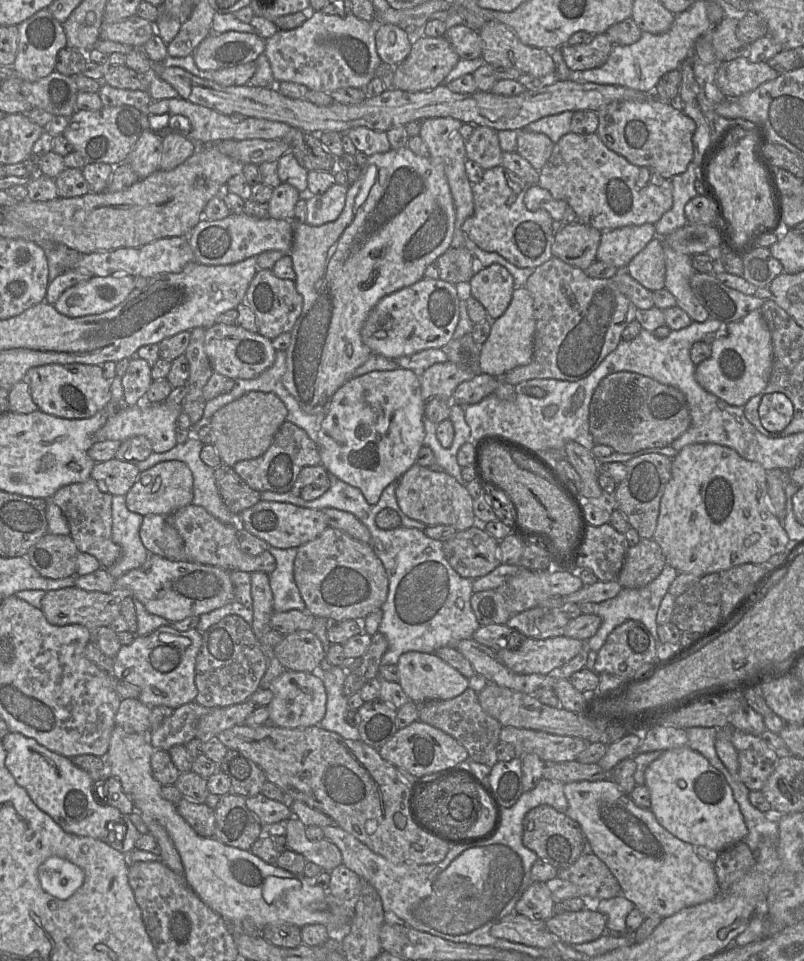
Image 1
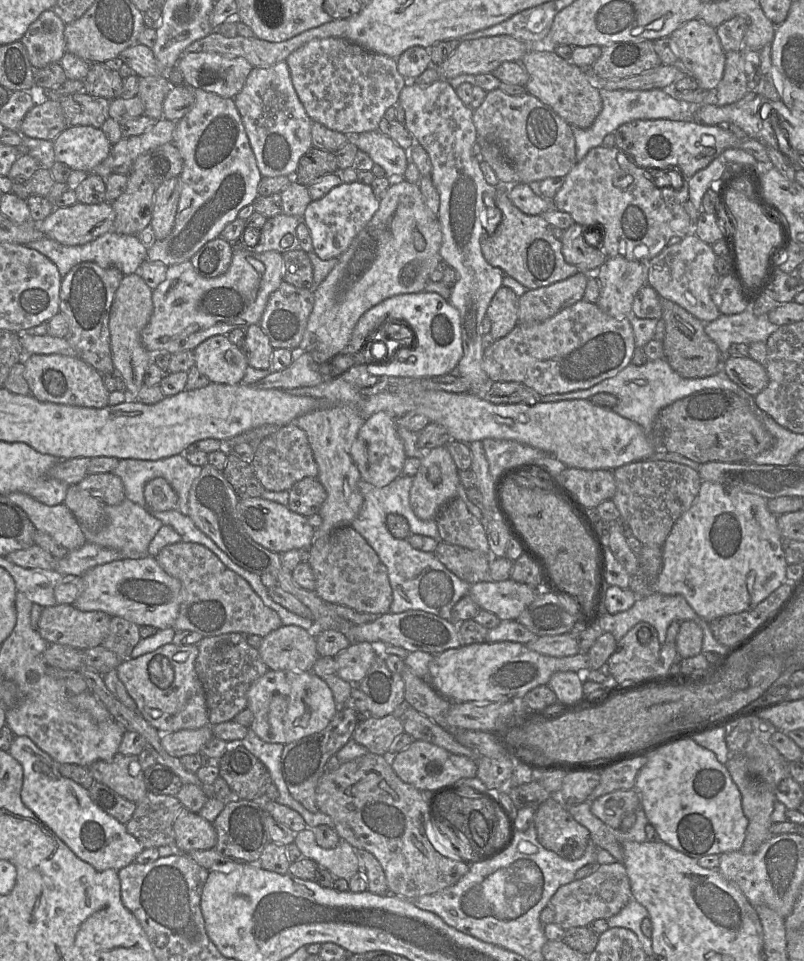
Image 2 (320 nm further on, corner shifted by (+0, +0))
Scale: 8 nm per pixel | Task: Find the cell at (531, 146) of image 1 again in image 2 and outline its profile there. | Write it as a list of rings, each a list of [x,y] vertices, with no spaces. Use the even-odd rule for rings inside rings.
[[[499,88],[487,92],[483,103],[473,111],[473,123],[479,140],[499,147],[510,161],[518,176],[518,182],[530,184],[550,177],[564,178],[577,163],[572,127],[551,107],[528,92],[516,96],[508,95]]]

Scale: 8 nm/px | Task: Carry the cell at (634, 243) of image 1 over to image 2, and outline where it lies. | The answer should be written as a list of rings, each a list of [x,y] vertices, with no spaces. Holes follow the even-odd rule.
[[[608,257],[594,273],[600,284],[597,306],[616,318],[628,318],[637,291],[647,284],[647,264]]]

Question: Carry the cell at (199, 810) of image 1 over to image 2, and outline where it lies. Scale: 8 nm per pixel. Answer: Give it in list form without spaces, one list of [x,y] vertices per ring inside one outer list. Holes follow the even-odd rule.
[[[186,808],[174,821],[175,844],[182,853],[215,848],[216,830],[213,823]]]

